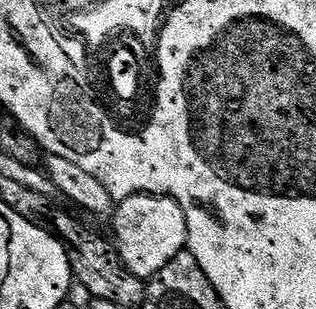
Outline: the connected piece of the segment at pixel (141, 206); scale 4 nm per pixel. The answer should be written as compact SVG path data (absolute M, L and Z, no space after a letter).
M135 193L115 206L111 221L114 248L120 255L121 263L135 277L150 279L162 271L162 267L166 267L174 255L185 252L188 243L186 215L182 215L182 207L178 207L173 197Z

